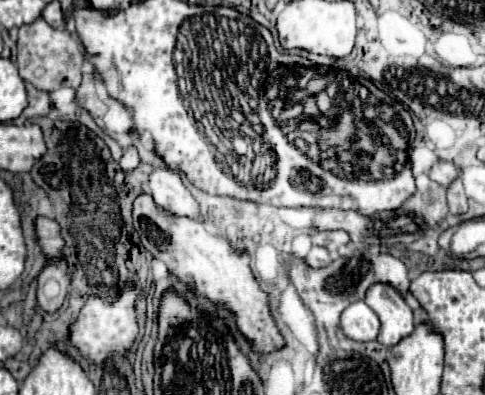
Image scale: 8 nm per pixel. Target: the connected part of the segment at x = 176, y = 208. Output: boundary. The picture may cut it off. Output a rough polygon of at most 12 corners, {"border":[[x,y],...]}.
{"border":[[156,168],[154,202],[174,216],[200,218],[178,172]]}

